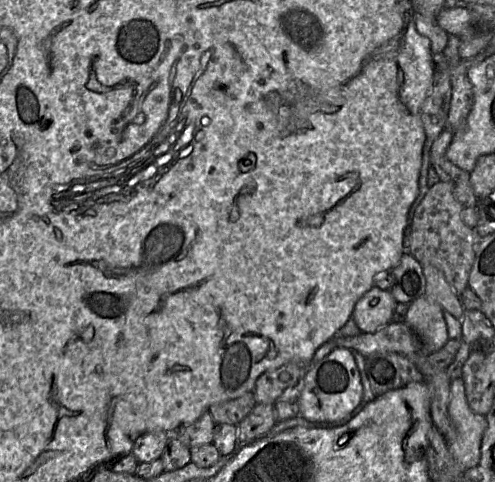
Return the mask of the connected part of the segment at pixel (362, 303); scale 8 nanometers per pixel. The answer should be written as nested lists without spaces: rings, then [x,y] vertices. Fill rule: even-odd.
[[[371,287],[355,304],[352,318],[361,333],[373,333],[387,326],[398,303],[390,290]]]

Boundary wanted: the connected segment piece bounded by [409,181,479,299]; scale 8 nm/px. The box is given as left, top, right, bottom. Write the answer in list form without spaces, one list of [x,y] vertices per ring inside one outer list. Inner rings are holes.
[[[439,181],[430,187],[415,211],[409,247],[409,253],[421,265],[430,264],[444,274],[460,299],[465,288],[469,286],[469,275],[479,240],[474,229],[464,223],[463,209],[464,206],[455,198],[448,184]]]

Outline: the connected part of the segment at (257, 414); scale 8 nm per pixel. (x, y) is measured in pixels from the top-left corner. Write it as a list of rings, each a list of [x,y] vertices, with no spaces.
[[[257,403],[251,412],[237,425],[239,447],[265,436],[277,423],[272,404]]]

